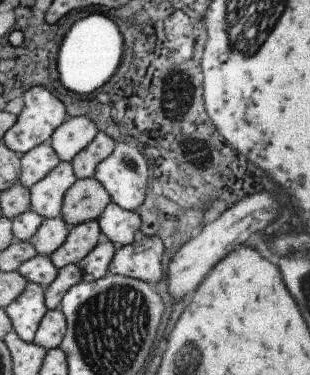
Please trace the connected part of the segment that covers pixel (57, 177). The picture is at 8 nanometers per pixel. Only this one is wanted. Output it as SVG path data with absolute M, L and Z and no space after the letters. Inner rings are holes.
M59 163L29 190L29 209L43 219L60 217L61 200L68 187L76 180L70 163Z

